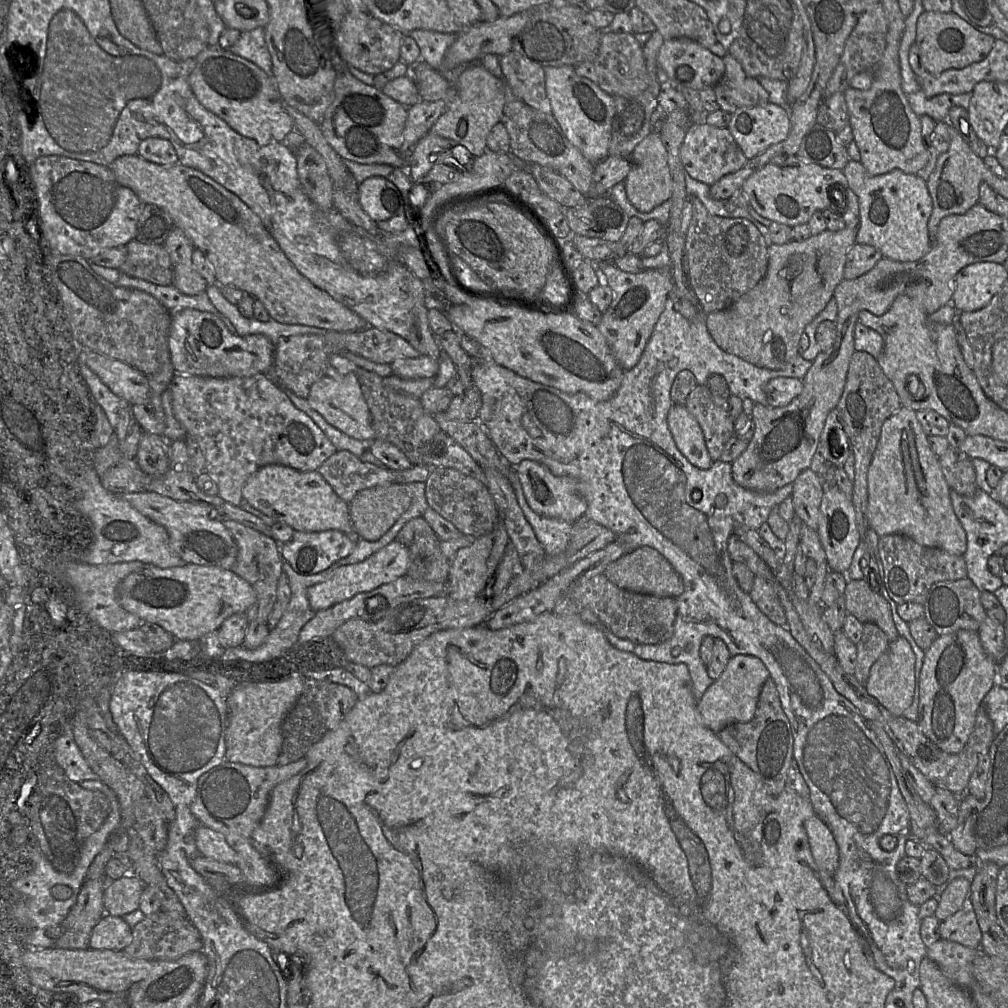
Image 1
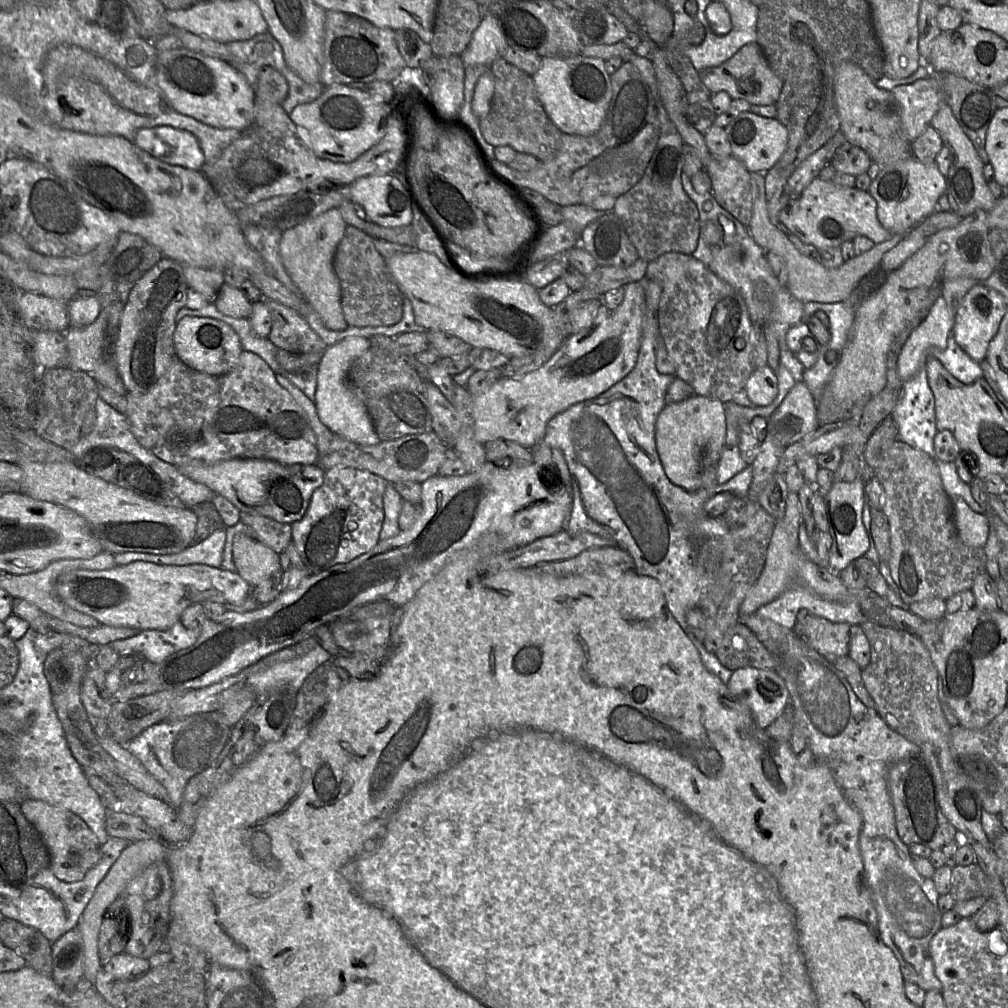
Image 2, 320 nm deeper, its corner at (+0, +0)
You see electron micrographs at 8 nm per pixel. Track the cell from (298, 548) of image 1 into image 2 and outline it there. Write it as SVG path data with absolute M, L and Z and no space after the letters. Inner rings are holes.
M333 467L325 472L324 481L312 494L305 514L291 525L291 541L310 574L347 563L368 552L377 544L384 520L383 496L387 484L384 478L376 474L352 467Z

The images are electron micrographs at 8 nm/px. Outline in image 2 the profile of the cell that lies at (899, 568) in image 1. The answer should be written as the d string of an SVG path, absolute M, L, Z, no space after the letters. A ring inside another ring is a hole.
M896 440L884 450L880 465L873 469L873 474L883 488L881 511L889 523L891 547L887 564L901 599L908 605L929 598L946 601L959 592L971 590L975 578L986 571L987 557L983 548L967 546L959 538L953 520L952 501L943 489L935 459Z

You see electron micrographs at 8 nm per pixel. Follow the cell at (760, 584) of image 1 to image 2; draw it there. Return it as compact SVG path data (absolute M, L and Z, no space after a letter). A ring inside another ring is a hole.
M807 614L796 622L793 630L809 647L829 660L848 656L850 628L851 625L848 623L835 623L816 615Z

